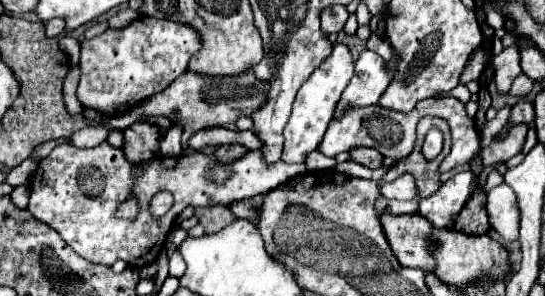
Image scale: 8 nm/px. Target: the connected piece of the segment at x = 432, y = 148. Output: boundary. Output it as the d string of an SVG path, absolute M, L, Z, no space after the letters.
M432 128L426 134L426 138L424 138L424 156L426 156L426 160L432 160L434 156L440 154L442 142L444 142L444 138L442 138L442 132L438 128Z

